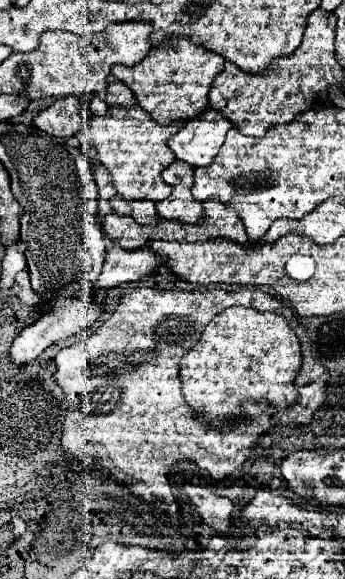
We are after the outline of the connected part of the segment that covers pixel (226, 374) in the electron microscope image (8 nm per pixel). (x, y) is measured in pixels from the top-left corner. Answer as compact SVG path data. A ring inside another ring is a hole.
M228 307L218 313L200 335L200 341L182 357L180 361L180 379L182 393L196 411L198 419L204 425L224 427L228 421L242 417L240 401L242 399L268 399L276 407L286 407L298 399L298 393L292 385L298 369L300 369L300 341L296 333L290 329L288 321L276 313L260 313L252 307Z

